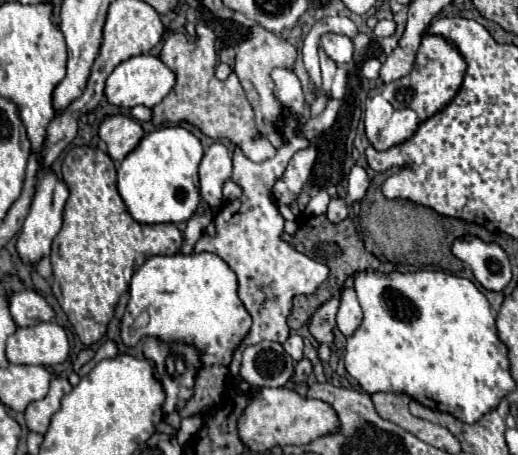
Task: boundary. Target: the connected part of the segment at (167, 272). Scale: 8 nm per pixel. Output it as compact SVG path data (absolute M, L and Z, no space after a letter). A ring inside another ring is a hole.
M178 252L174 256L152 256L134 272L130 282L130 302L122 318L122 340L128 346L134 346L142 336L156 336L166 342L188 342L200 350L204 366L230 366L234 348L244 340L250 326L252 318L238 298L234 270L212 252ZM144 310L148 312L150 322L146 328L130 332L134 320Z

